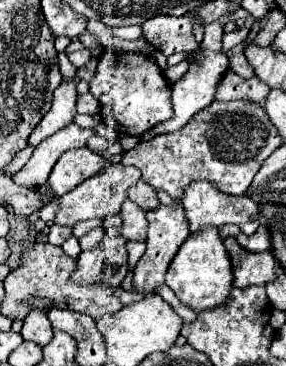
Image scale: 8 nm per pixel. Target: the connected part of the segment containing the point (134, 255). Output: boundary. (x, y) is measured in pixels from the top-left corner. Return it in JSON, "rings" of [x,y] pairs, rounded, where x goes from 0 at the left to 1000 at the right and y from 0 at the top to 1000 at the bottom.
{"rings":[[[448,658],[441,667],[448,689],[448,738],[465,740],[493,697],[507,689],[507,661]]]}

